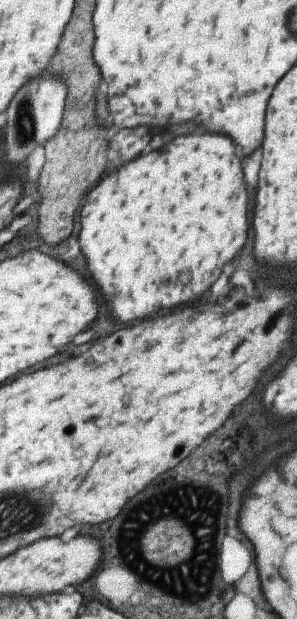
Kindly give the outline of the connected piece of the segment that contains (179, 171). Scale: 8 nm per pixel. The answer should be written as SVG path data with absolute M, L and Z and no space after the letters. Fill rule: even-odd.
M209 132L187 134L187 136L177 136L169 146L143 154L143 156L131 160L129 164L121 166L117 172L111 172L108 176L101 178L101 182L89 192L83 206L79 242L81 242L81 250L89 264L89 272L93 276L93 280L97 282L97 286L103 292L113 290L113 300L111 300L113 316L121 322L131 322L131 320L143 320L143 318L161 314L161 310L171 310L181 304L189 304L189 302L197 300L207 288L211 288L211 284L219 278L221 268L239 254L241 246L247 240L247 230L249 230L247 214L249 214L249 196L247 196L247 186L243 182L241 158L237 156L237 148L235 148L233 140L225 134L209 134ZM183 274L187 274L189 278L183 280Z

